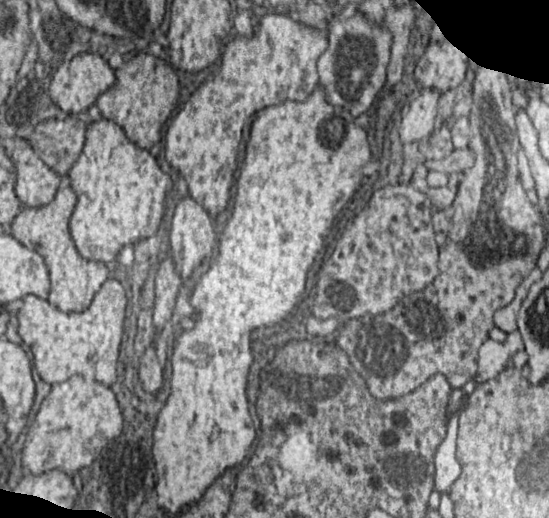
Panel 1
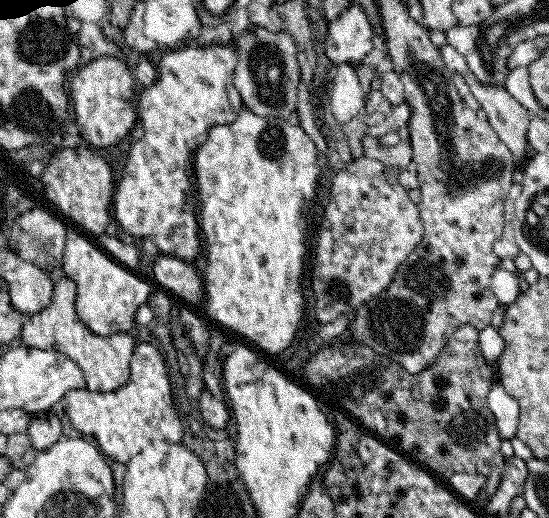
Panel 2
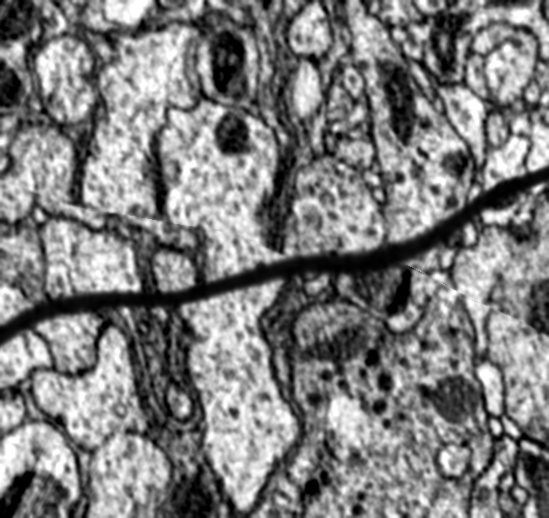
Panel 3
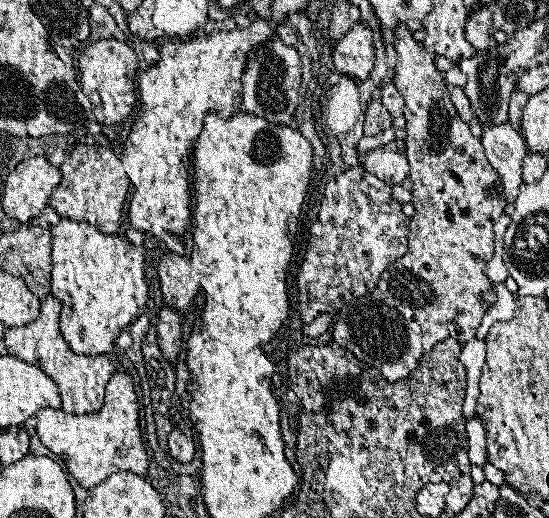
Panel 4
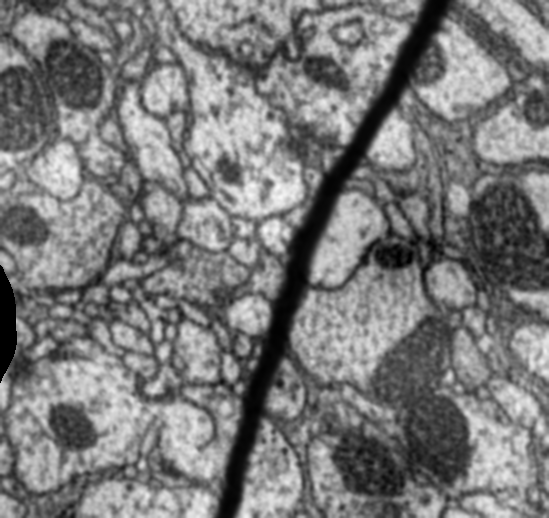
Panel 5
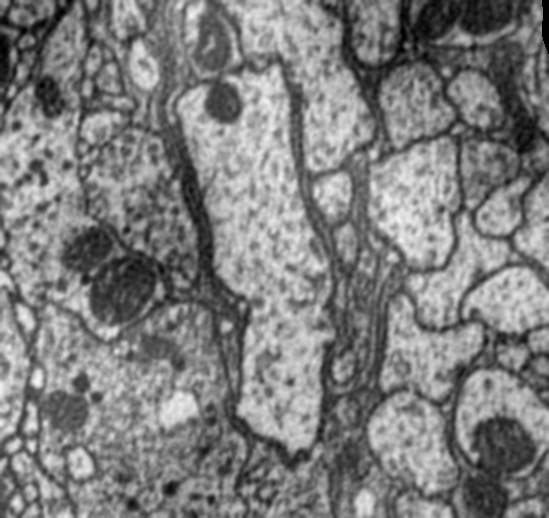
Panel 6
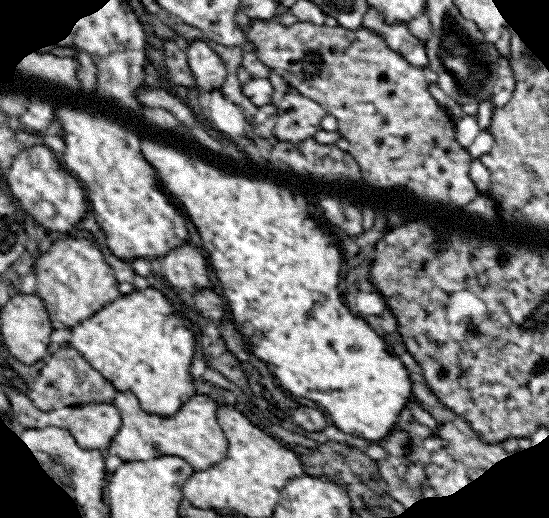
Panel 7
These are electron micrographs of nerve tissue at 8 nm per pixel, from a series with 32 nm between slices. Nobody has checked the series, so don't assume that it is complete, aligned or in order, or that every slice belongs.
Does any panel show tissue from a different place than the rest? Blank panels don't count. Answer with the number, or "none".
5

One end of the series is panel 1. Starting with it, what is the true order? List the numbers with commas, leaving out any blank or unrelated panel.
1, 2, 3, 4, 6, 7

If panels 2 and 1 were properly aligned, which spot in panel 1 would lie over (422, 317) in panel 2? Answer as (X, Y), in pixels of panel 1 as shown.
(407, 352)

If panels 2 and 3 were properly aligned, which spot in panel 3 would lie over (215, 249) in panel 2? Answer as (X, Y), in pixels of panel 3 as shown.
(213, 247)

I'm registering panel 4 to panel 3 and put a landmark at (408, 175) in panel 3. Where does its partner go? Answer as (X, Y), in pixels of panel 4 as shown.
(438, 195)

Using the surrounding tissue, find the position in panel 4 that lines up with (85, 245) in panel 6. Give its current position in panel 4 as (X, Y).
(411, 284)

